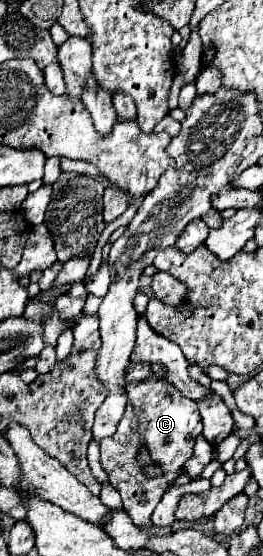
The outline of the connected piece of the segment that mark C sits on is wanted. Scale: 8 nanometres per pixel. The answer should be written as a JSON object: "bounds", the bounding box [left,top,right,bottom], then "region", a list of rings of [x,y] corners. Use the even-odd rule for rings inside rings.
{"bounds":[100,362,202,526],"region":[[[130,362],[124,376],[124,390],[128,396],[126,412],[118,424],[114,436],[104,438],[100,444],[100,462],[106,470],[110,484],[122,494],[124,510],[130,514],[136,526],[150,526],[150,516],[164,492],[184,472],[186,462],[194,454],[194,442],[202,434],[202,418],[194,400],[182,396],[170,382],[164,382],[152,374],[152,366],[146,362]],[[140,448],[146,448],[152,460],[159,464],[157,476],[148,478],[142,472],[136,456]]]}

